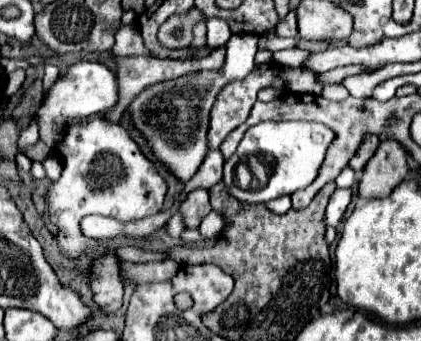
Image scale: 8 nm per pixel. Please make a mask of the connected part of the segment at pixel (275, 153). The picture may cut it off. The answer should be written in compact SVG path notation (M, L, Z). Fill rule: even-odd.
M259 122L257 126L249 128L245 132L237 152L229 160L225 160L223 184L233 198L237 198L239 202L247 202L247 204L269 202L273 198L293 194L295 190L301 190L315 180L319 166L325 158L325 150L327 150L331 140L333 140L333 132L327 126L317 124L317 122ZM249 156L257 156L261 160L265 158L265 162L267 162L269 180L263 188L243 190L237 184L235 170L241 162L247 162Z

